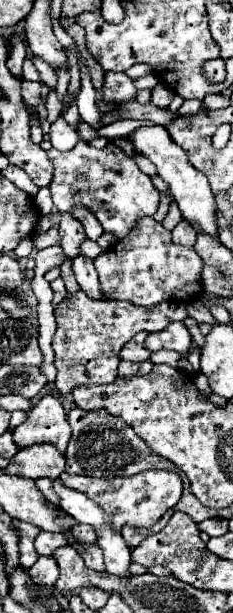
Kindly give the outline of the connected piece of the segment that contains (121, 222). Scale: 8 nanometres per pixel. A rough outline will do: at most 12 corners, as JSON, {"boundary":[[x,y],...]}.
{"boundary":[[112,142],[50,148],[54,206],[124,238],[160,192]]}

